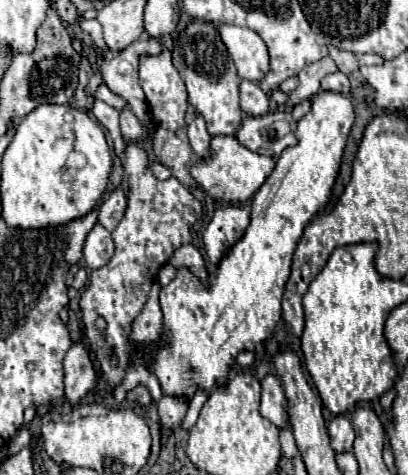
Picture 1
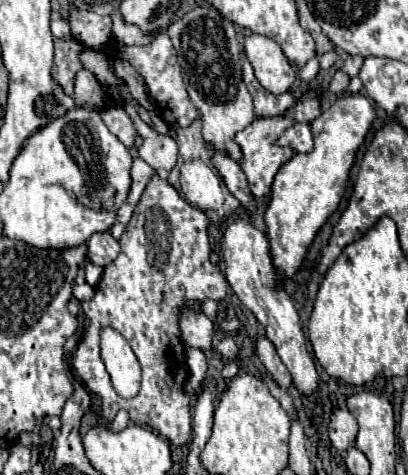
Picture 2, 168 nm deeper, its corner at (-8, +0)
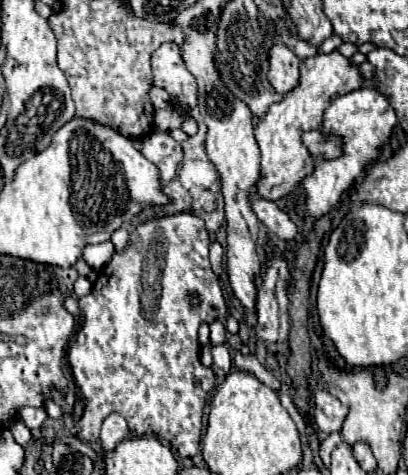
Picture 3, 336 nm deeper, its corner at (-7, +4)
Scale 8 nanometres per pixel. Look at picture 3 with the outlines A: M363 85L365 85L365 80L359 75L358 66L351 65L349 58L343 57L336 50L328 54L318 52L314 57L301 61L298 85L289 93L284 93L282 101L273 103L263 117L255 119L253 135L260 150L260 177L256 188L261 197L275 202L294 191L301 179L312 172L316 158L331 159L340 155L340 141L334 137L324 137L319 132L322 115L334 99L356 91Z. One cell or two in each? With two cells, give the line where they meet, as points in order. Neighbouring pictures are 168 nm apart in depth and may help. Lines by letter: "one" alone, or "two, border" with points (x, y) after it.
A: two, border (318, 130), (306, 130), (300, 136), (303, 146), (315, 158)

